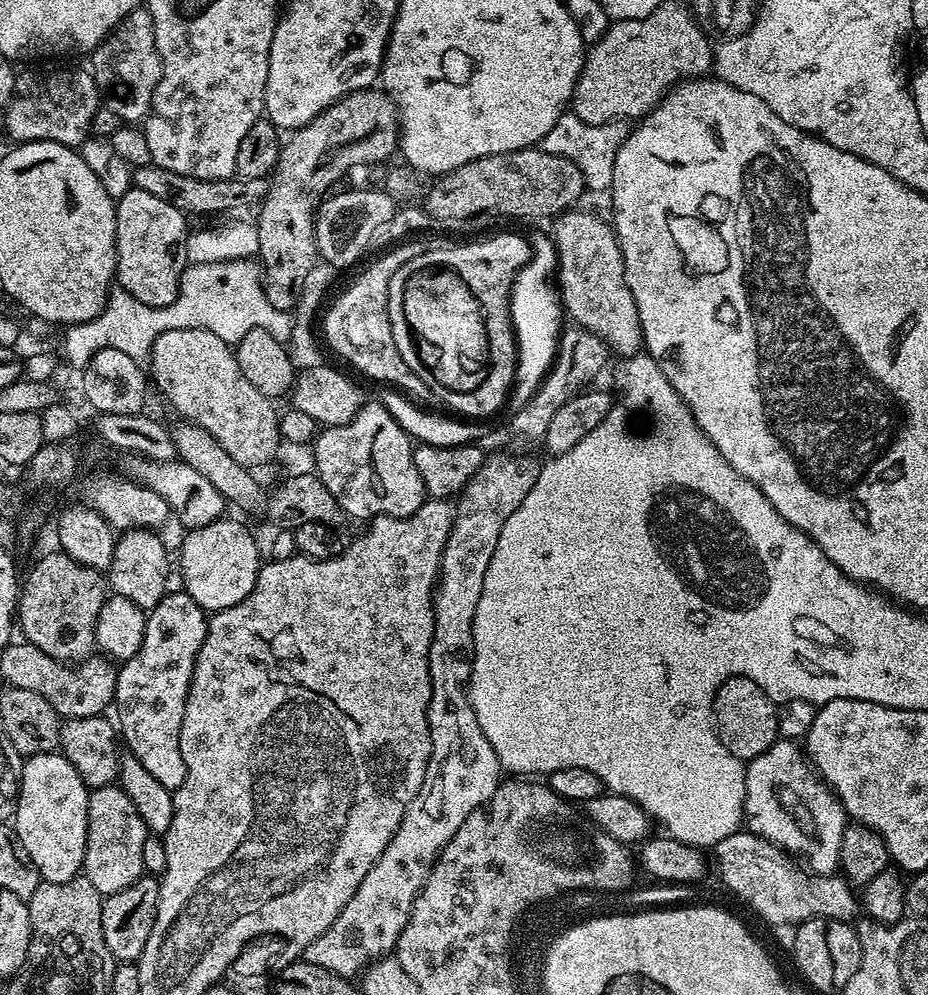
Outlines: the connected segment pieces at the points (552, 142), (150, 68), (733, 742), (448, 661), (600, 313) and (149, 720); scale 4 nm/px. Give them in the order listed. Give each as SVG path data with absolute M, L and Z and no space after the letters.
M568 110L558 118L558 122L554 122L554 126L550 126L546 138L540 140L538 147L546 154L558 154L562 158L570 158L570 162L574 162L574 166L582 170L589 193L607 193L614 178L614 158L629 131L629 125L623 120L612 120L609 124L591 124L582 122L582 118L578 118Z
M147 7L135 8L117 28L112 29L112 33L97 48L91 49L90 56L92 56L92 65L90 65L92 77L96 79L96 85L100 88L106 108L120 119L117 121L128 126L136 126L147 120L152 110L154 90L162 74L162 62L154 38L154 18L148 13Z
M731 676L718 686L712 699L712 719L716 721L716 733L722 746L742 762L758 758L758 754L765 752L780 736L777 701L765 694L758 681L745 676Z
M496 452L492 456L491 453L478 470L478 474L474 474L472 481L464 487L458 500L460 505L458 503L455 505L450 538L442 554L440 575L432 598L434 638L430 642L428 655L432 683L428 707L432 753L430 762L426 766L426 778L422 782L420 793L410 802L394 838L390 838L386 850L382 850L370 874L362 878L362 886L358 886L354 898L346 902L342 914L338 914L334 923L303 950L303 959L314 966L322 966L322 970L356 978L369 965L381 957L387 957L395 949L398 938L412 913L412 903L418 898L440 852L450 842L450 838L454 838L454 834L462 826L462 822L466 822L468 815L487 805L496 787L502 783L502 769L494 754L494 748L490 746L490 742L486 742L482 726L476 724L476 712L468 700L468 679L472 676L474 658L474 610L478 610L478 598L482 598L482 582L486 578L486 566L490 566L490 558L494 558L494 546L498 546L498 534L502 534L506 518L510 518L510 514L518 510L522 498L530 494L540 469L541 465L535 464L528 456L511 456L508 452Z
M569 210L559 217L555 221L556 224L556 236L554 235L554 243L556 245L556 258L558 261L558 295L562 301L562 308L565 313L568 312L573 316L575 323L579 327L590 330L596 336L605 340L608 344L609 349L613 353L617 352L617 357L627 358L629 356L635 356L641 351L644 342L644 331L642 330L642 322L640 321L640 315L638 314L638 306L634 302L634 294L630 294L630 286L626 282L624 277L624 259L620 253L620 242L616 238L616 234L613 225L609 223L607 219L603 220L600 216L595 216L592 212L576 212L580 210Z
M183 590L168 592L160 599L158 606L147 613L144 622L144 637L138 654L134 654L134 658L123 661L116 674L114 709L116 708L115 719L118 721L118 732L122 737L123 747L134 758L138 758L142 766L146 766L146 771L155 780L162 782L162 786L170 790L180 788L186 778L186 762L182 762L180 749L180 731L186 710L186 698L192 685L194 662L206 638L207 629L208 616L205 609L197 606L194 598L190 598Z

